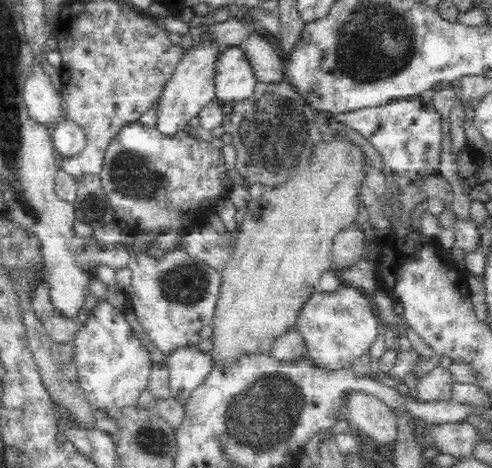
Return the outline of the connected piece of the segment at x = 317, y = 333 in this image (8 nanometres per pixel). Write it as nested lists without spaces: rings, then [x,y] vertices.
[[[338,286],[332,292],[317,290],[312,298],[306,302],[306,306],[300,312],[300,318],[295,326],[298,332],[304,335],[307,342],[307,351],[313,359],[313,363],[319,367],[325,367],[327,370],[335,371],[341,368],[351,368],[354,360],[368,352],[371,343],[377,336],[377,322],[372,314],[372,302],[369,298],[363,296],[354,287]]]

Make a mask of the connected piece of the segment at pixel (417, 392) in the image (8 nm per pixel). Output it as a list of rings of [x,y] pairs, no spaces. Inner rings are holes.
[[[438,365],[426,374],[426,378],[419,380],[414,388],[414,394],[411,393],[410,396],[420,401],[446,400],[452,384],[449,370]]]

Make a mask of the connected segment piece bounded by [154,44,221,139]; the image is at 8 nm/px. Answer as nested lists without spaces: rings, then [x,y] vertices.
[[[202,46],[202,48],[188,49],[180,59],[174,72],[164,84],[160,96],[155,102],[154,113],[156,122],[154,129],[166,139],[174,138],[180,131],[188,130],[189,122],[214,100],[214,85],[212,85],[212,64],[214,56],[221,50],[218,46]]]

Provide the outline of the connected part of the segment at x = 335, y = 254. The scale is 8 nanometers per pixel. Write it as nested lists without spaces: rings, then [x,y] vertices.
[[[352,223],[339,231],[331,241],[330,259],[334,267],[344,267],[354,263],[364,250],[364,233]]]

